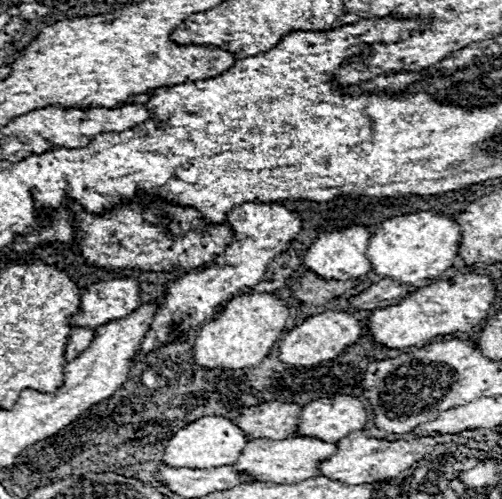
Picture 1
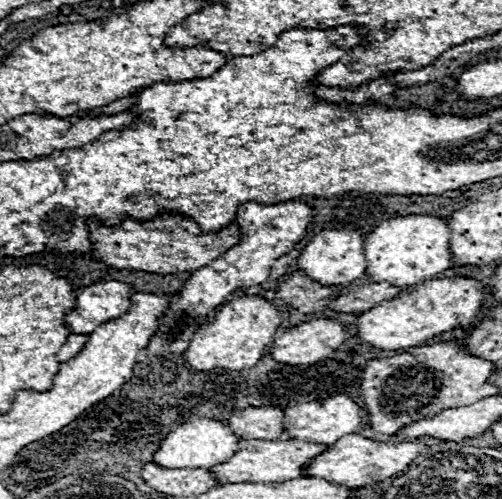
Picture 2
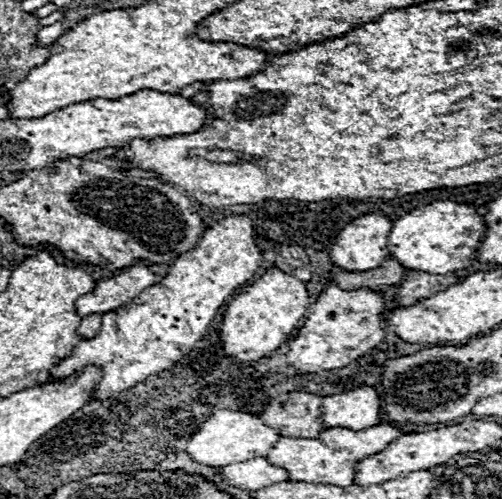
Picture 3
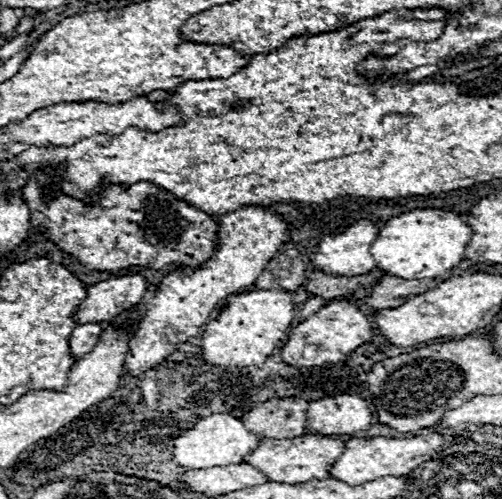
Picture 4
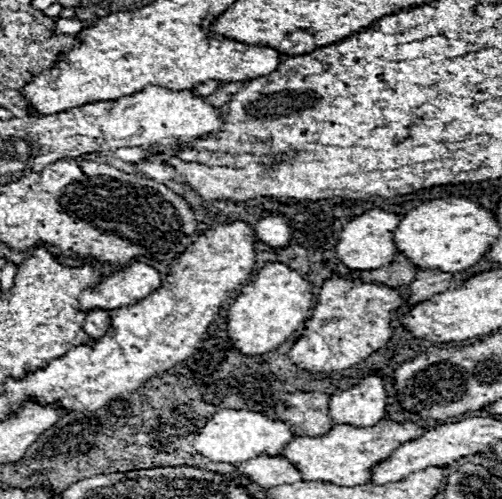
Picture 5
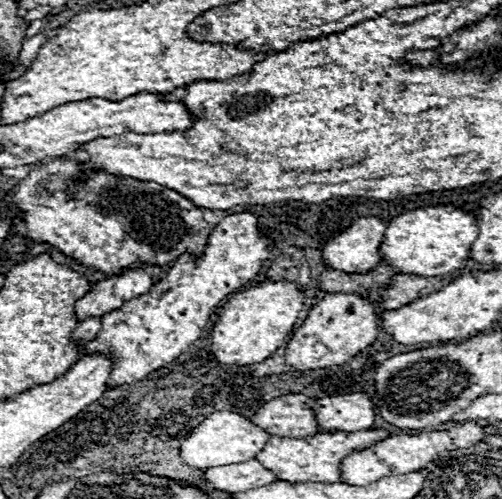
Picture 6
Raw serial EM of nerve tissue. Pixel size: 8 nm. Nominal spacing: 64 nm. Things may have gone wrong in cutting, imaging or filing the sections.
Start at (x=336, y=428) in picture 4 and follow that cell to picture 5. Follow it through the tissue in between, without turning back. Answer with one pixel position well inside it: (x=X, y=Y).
(x=364, y=406)

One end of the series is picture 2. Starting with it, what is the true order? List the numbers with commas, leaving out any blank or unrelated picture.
2, 1, 4, 6, 3, 5

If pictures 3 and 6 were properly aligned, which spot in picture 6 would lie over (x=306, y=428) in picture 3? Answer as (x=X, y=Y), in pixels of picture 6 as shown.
(x=306, y=428)

